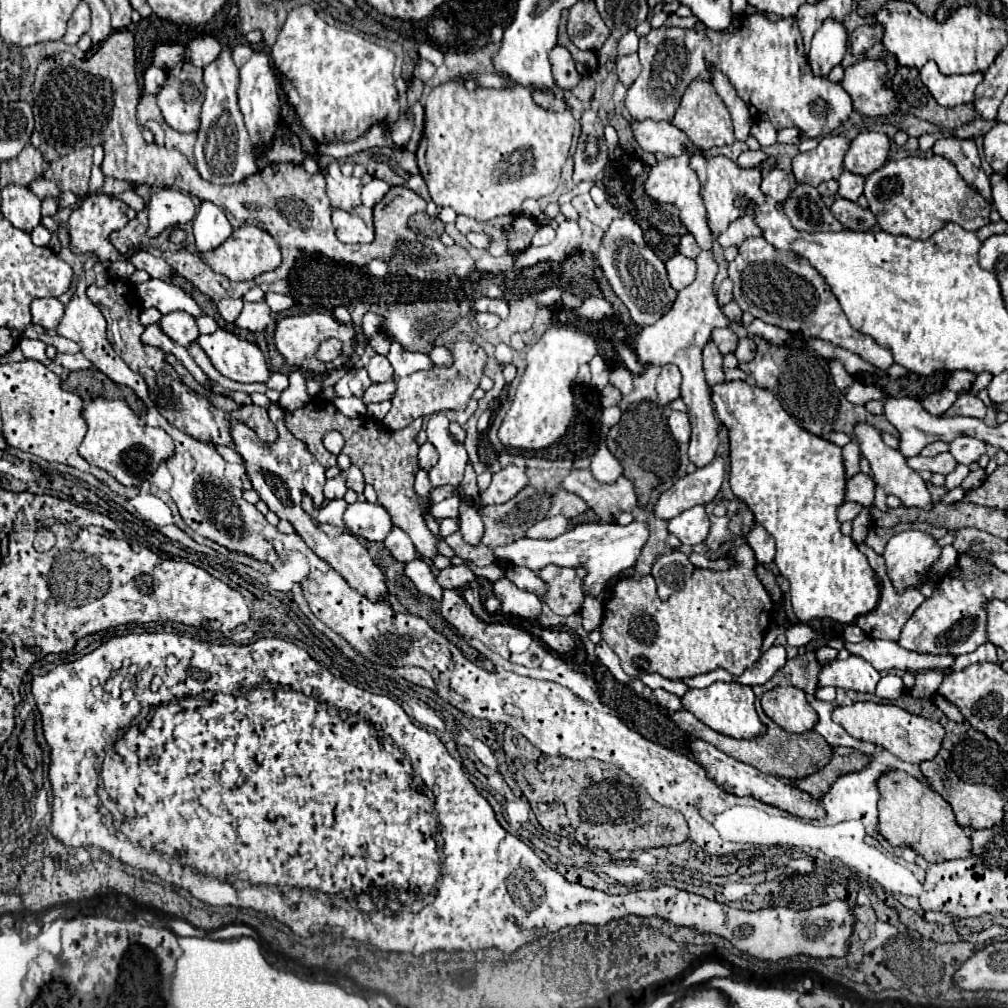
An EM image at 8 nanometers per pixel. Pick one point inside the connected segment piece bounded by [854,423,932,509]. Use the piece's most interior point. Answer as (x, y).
(889, 466)

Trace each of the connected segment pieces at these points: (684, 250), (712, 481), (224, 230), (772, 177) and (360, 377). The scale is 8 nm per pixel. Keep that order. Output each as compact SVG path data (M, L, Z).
M686 233L686 235L682 235L682 239L680 239L680 245L678 245L678 251L680 251L682 255L690 257L690 259L696 259L696 255L700 253L700 247L696 245L694 237L692 237L690 233Z
M717 456L706 467L684 475L658 497L654 505L654 515L658 519L672 519L694 505L710 503L720 491L725 472L723 458Z
M202 203L194 217L194 239L198 251L212 251L224 243L232 233L232 227L220 207L214 203Z
M772 169L762 177L762 191L776 203L782 203L790 195L790 177L782 169Z
M352 367L352 369L348 369L348 373L334 385L334 389L336 389L336 393L338 393L340 397L354 395L354 397L362 399L364 391L366 391L370 385L372 385L372 381L370 381L366 369L354 369L354 367Z

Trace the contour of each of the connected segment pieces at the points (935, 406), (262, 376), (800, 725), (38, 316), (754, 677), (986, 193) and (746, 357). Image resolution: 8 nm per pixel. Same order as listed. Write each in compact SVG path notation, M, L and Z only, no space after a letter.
M942 389L940 393L932 393L926 399L922 399L922 407L932 415L942 415L958 397L960 393L952 393L948 389Z
M218 329L212 335L200 335L196 341L206 351L212 365L232 381L266 383L272 375L268 359L258 345L242 341L224 329Z
M774 687L762 695L760 703L774 723L792 733L810 731L818 721L816 711L806 701L806 693L798 691L798 687Z
M50 297L50 299L34 299L30 303L30 313L32 313L32 323L44 327L44 329L54 329L64 313L64 305Z
M772 645L762 657L748 667L740 677L738 683L742 685L764 685L776 671L780 671L786 663L786 649L782 645Z
M940 139L940 141L936 141L932 151L936 155L942 155L944 159L948 159L958 169L960 177L968 183L968 187L972 187L988 203L992 203L990 179L986 177L982 165L980 165L980 157L978 157L974 141L970 141L970 139Z
M742 337L734 355L738 357L738 361L752 361L754 359L754 351L756 351L754 341L748 339L748 337Z

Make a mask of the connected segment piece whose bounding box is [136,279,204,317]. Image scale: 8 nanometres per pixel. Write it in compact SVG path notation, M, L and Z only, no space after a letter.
M150 279L146 283L140 283L136 287L136 293L144 307L154 307L162 315L168 315L174 311L184 311L184 313L190 313L192 317L204 315L204 311L190 295L186 295L174 283L168 283L162 279Z

